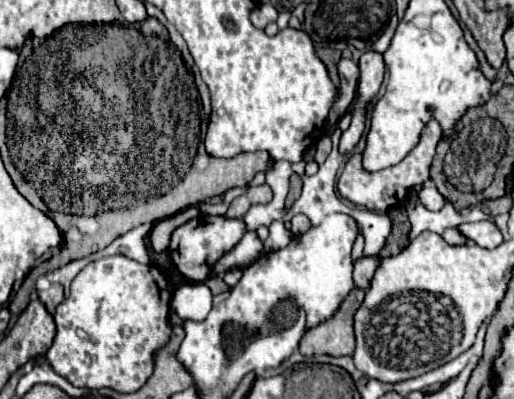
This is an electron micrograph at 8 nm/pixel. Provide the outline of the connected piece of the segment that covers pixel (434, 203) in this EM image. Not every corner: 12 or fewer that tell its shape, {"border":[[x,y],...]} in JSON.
{"border":[[426,181],[418,193],[430,211],[442,209],[446,199],[432,181]]}

